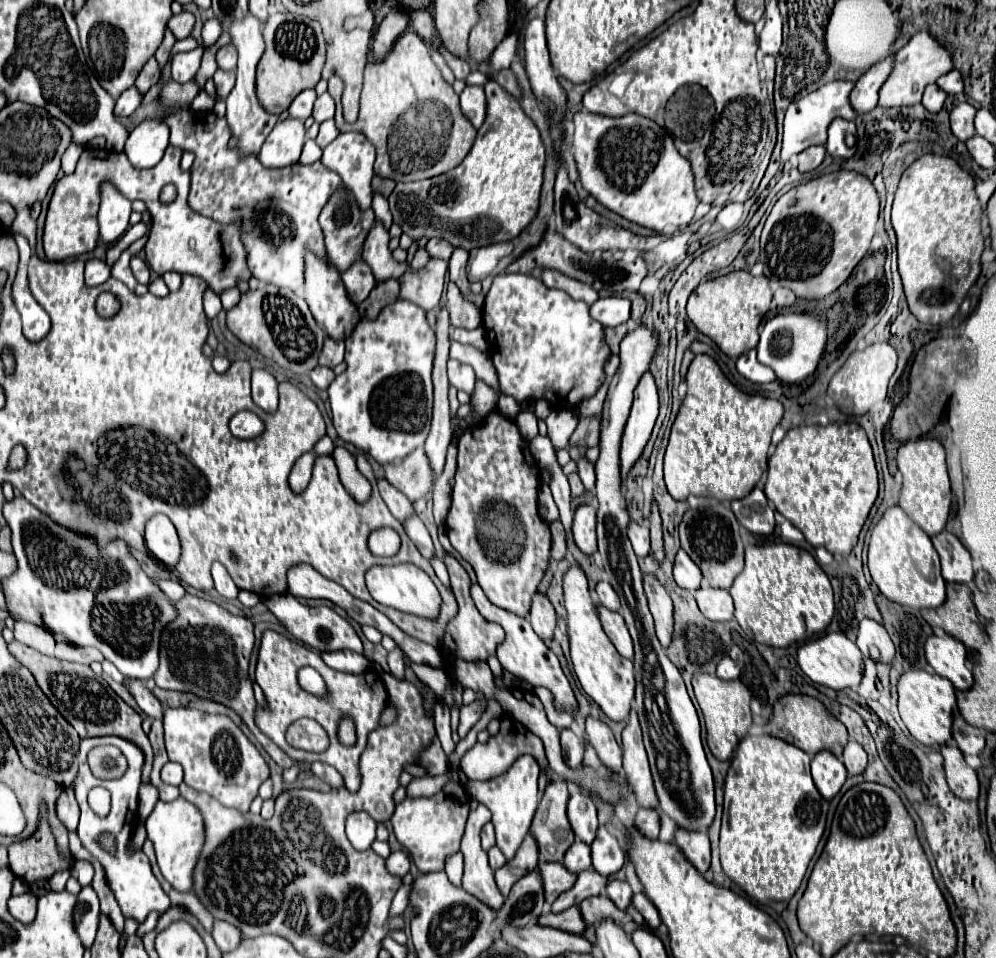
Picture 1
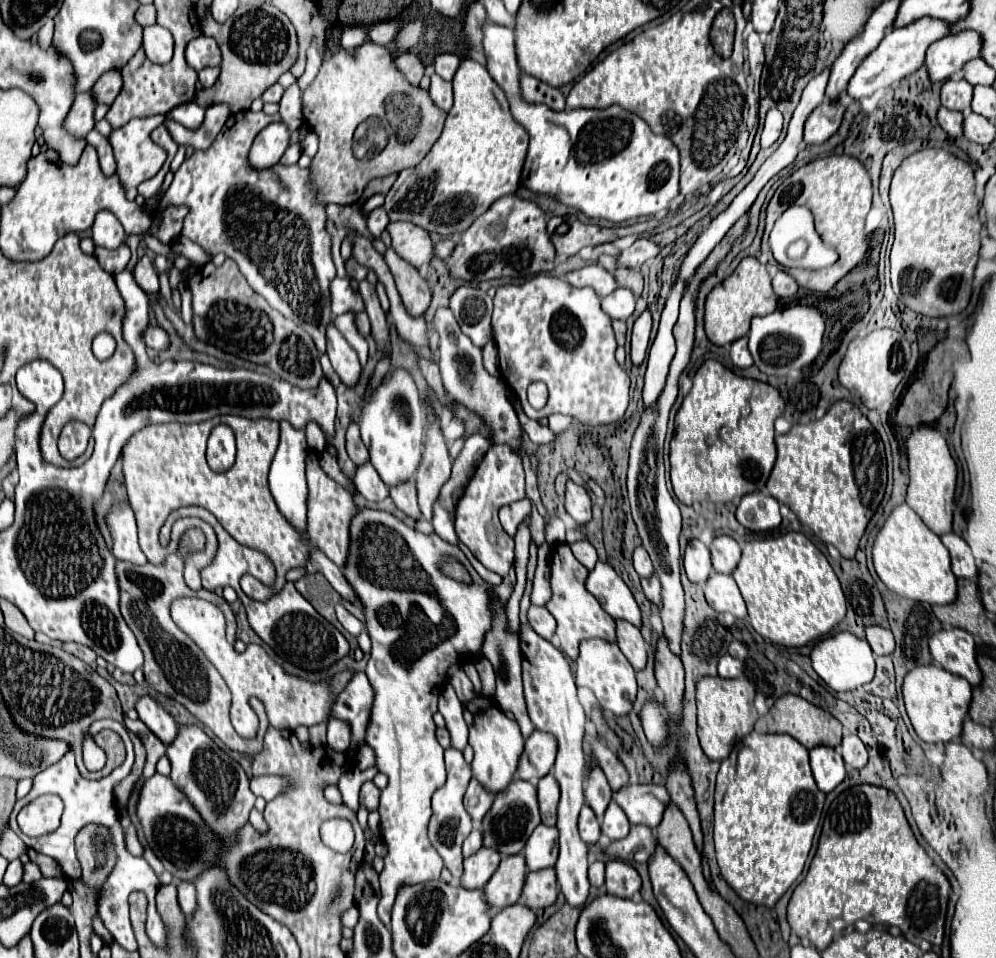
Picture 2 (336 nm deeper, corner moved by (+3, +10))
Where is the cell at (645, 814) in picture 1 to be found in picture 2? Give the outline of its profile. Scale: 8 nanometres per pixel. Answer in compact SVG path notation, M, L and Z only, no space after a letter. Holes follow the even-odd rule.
M610 802L602 820L602 834L608 840L620 840L626 838L628 832L630 832L630 822L626 814L622 814L622 808L616 802Z

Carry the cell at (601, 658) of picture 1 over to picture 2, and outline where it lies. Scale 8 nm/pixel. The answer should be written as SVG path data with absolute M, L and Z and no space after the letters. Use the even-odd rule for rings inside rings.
M594 638L580 644L580 656L576 658L576 684L590 688L596 694L598 704L614 716L626 716L636 700L634 668L626 662L626 658L622 658L616 642L602 642L600 638Z

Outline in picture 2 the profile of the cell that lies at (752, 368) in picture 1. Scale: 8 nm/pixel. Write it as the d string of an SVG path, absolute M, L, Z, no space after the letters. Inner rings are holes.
M740 338L732 344L732 350L730 350L730 358L732 362L738 366L738 368L750 368L752 366L752 356L748 352L748 338Z

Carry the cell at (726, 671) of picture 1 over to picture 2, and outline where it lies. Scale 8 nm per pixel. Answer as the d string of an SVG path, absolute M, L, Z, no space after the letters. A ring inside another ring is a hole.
M726 654L718 662L718 676L722 676L722 678L738 678L738 676L742 676L742 668L744 666L742 666L742 662L738 658Z

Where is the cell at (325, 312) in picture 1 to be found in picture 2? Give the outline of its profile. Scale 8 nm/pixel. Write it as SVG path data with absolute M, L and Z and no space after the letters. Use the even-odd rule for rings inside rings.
M334 320L330 322L330 326L326 328L326 354L334 366L334 370L338 372L338 376L342 378L344 384L354 386L358 382L360 376L360 362L358 362L358 354L352 350L352 346L342 338L340 330L336 328Z

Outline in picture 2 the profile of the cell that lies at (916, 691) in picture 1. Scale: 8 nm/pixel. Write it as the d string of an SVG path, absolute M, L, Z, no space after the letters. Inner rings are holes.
M936 664L916 666L910 670L902 684L902 696L906 704L908 718L916 730L916 734L924 742L950 742L960 736L962 720L968 712L968 704L972 698L972 686L966 678L946 672Z

